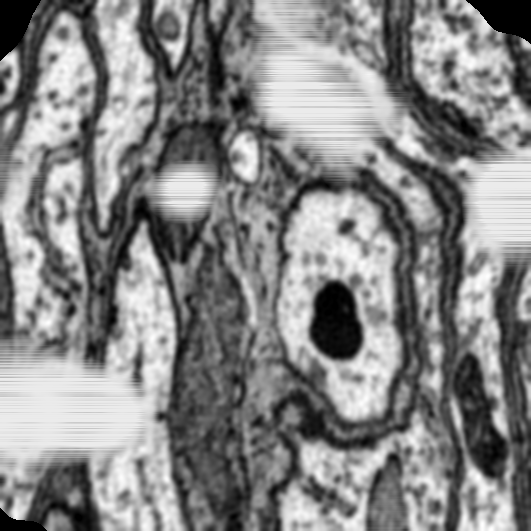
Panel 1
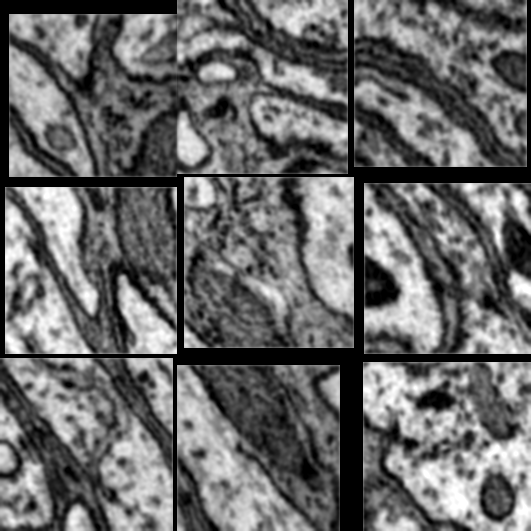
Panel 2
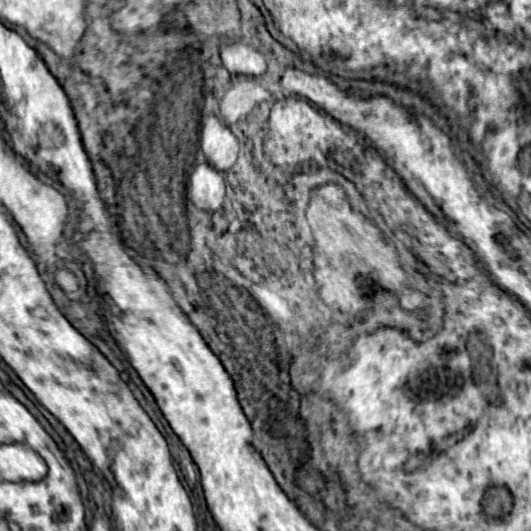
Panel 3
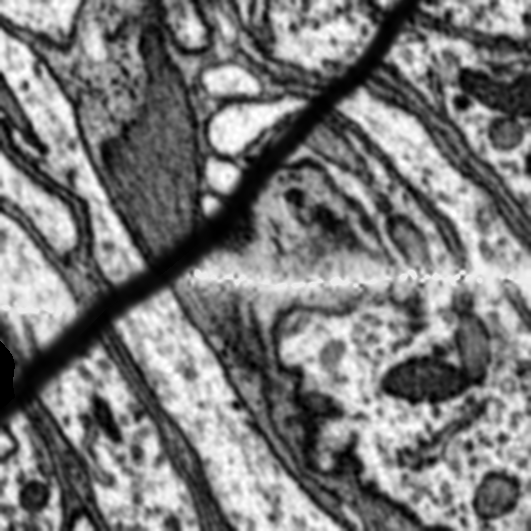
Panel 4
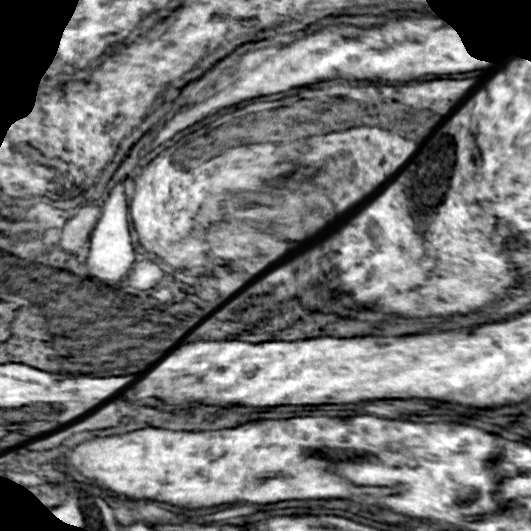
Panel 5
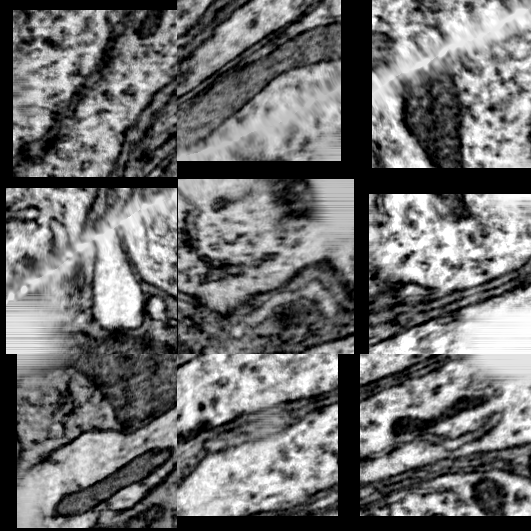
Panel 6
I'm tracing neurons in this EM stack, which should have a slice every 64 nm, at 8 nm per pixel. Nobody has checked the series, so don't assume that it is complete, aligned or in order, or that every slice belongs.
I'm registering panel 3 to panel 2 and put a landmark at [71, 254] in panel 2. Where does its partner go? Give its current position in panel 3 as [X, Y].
[55, 249]

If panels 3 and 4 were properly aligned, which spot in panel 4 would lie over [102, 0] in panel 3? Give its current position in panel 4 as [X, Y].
[94, 12]

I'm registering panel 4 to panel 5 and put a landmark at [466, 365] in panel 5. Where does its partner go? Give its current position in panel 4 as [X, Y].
[246, 481]

